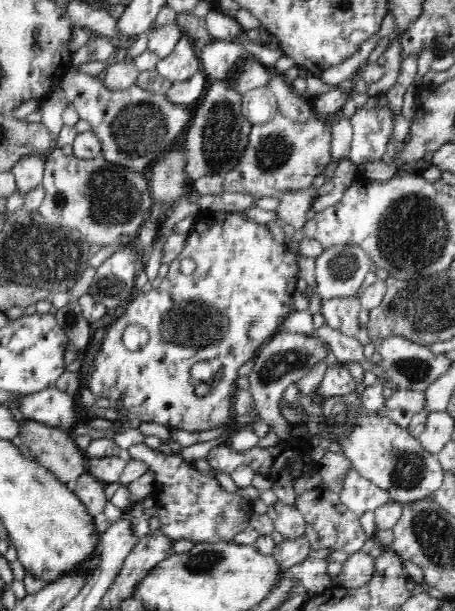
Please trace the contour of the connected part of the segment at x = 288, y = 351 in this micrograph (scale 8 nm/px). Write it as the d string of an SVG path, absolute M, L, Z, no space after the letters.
M279 330L258 350L253 358L255 366L247 377L249 379L249 391L253 397L253 405L258 415L272 426L278 440L287 440L292 436L292 425L281 415L278 405L279 399L289 384L295 384L311 369L325 360L332 361L332 354L328 344L313 334L292 333Z

